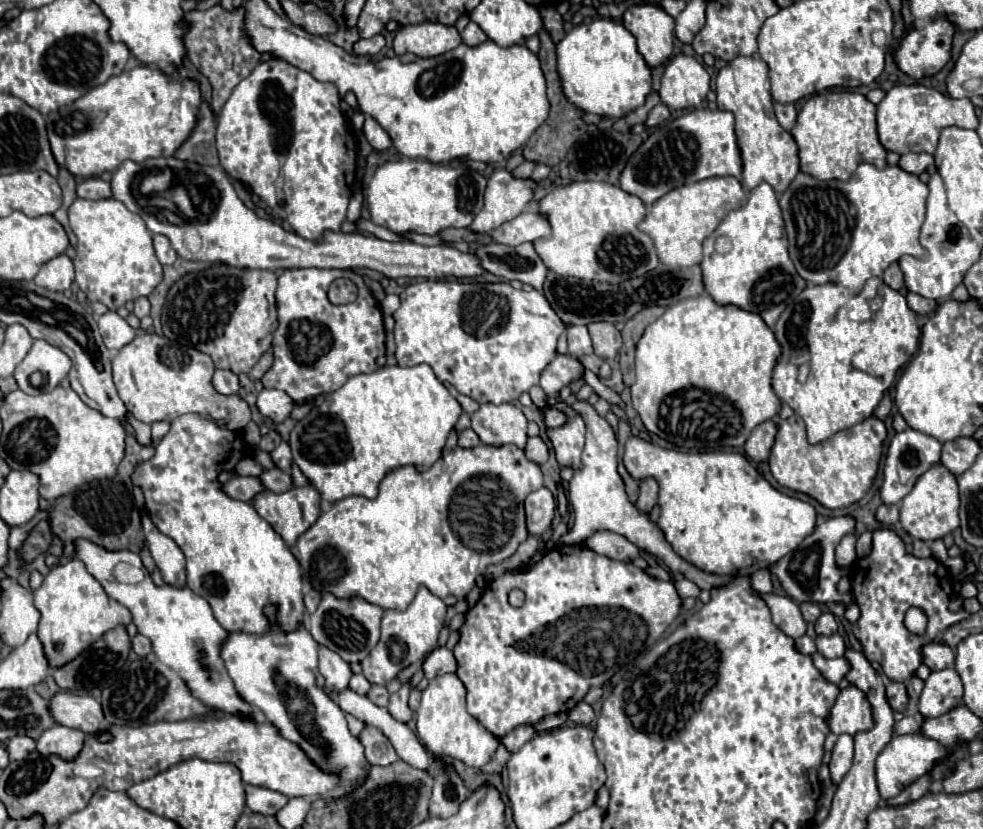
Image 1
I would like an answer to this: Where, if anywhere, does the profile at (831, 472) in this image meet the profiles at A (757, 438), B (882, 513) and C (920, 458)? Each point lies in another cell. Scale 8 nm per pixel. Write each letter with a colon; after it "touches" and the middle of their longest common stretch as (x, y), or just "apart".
A: touches (772, 444)
B: apart
C: touches (884, 448)

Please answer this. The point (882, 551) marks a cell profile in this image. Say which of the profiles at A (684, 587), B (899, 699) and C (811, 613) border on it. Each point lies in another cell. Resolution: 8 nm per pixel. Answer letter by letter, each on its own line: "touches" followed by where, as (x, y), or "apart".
A: apart
B: touches (897, 681)
C: apart

